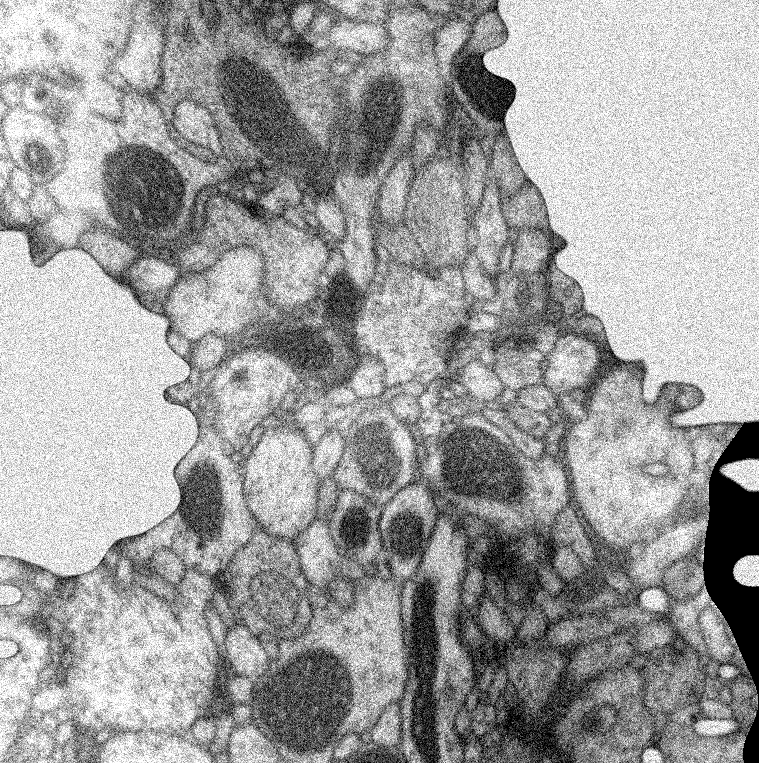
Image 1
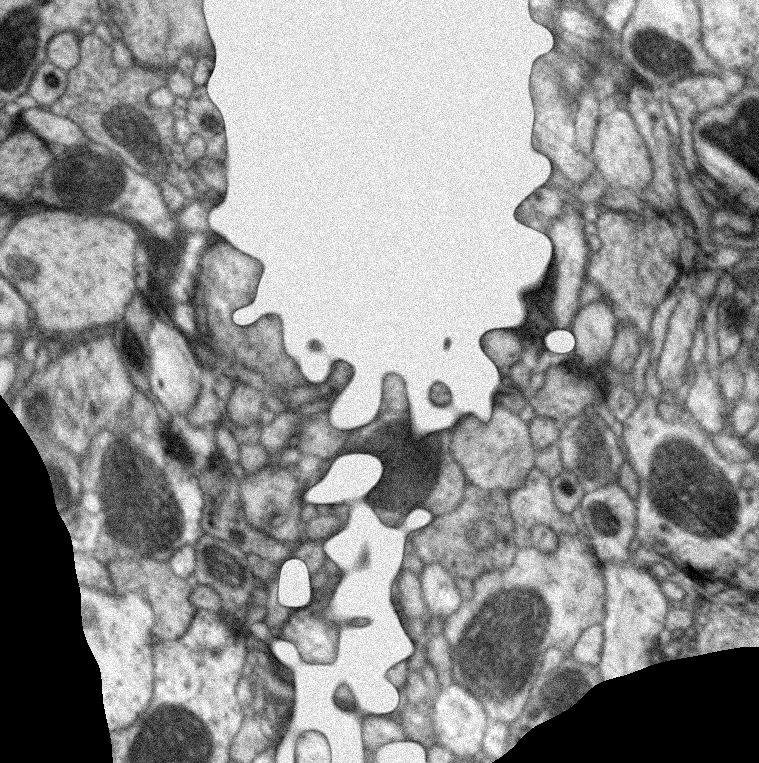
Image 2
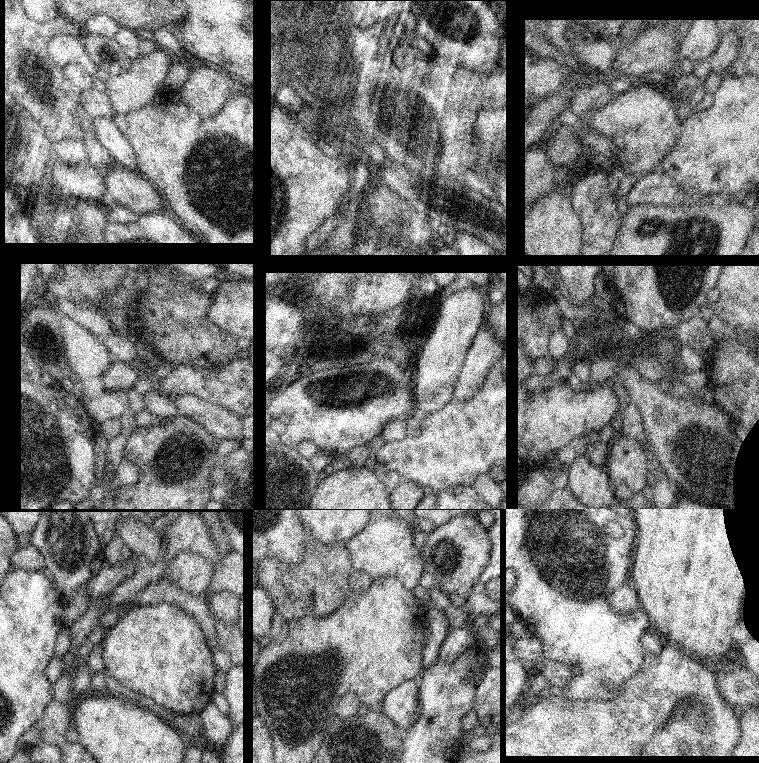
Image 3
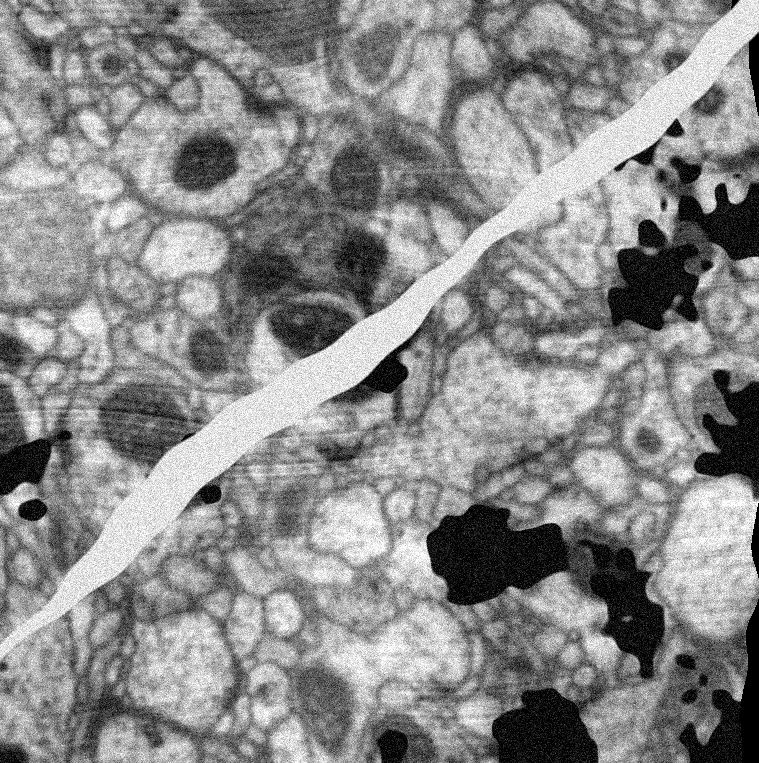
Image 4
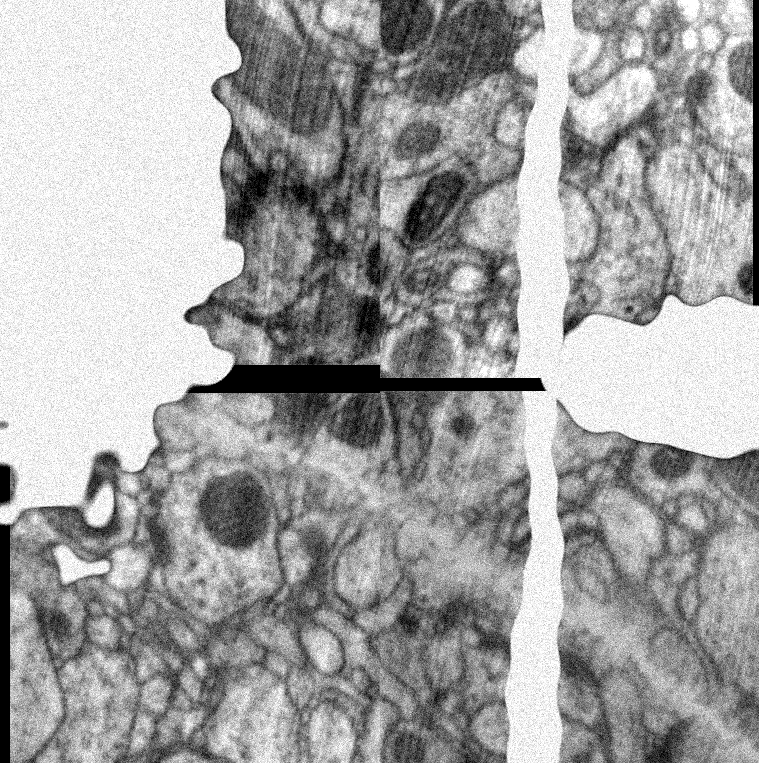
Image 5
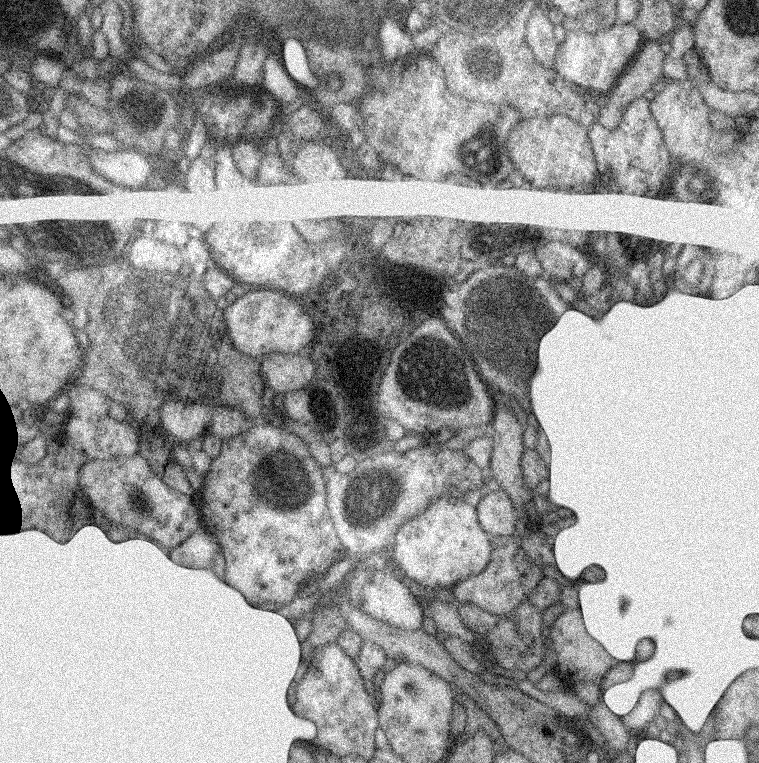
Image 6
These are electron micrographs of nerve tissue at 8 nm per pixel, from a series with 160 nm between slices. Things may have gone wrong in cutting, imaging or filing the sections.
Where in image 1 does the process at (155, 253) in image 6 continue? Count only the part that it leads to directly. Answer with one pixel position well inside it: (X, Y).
(105, 254)

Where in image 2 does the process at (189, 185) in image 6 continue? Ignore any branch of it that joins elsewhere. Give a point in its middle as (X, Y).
(208, 109)

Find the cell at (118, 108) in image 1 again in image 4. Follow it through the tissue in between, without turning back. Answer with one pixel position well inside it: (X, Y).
(184, 93)

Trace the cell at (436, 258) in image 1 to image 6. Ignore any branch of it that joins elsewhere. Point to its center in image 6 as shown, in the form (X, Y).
(554, 152)

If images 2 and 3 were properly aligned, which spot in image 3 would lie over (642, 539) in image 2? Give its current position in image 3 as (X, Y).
(483, 584)

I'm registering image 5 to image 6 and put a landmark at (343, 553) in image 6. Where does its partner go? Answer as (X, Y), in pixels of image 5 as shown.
(289, 585)

